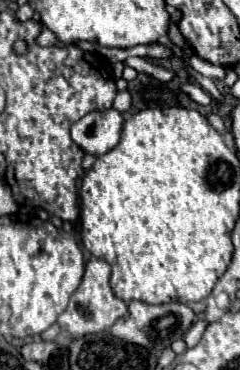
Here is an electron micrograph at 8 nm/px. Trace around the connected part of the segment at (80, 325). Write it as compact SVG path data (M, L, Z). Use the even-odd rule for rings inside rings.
M92 257L86 263L86 271L80 287L70 295L70 303L64 309L64 313L60 313L58 325L78 339L88 333L100 333L110 329L122 315L126 315L126 303L118 299L110 289L110 265L104 259Z

